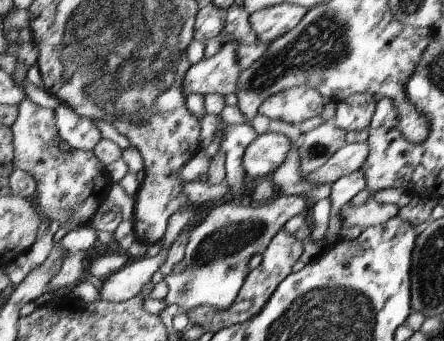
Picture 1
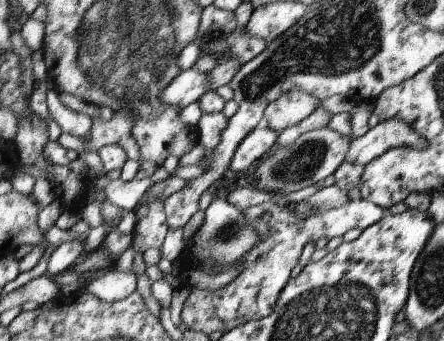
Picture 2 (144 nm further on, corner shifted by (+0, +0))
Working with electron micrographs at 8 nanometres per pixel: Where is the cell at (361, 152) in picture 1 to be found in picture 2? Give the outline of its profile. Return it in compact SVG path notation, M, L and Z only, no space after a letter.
M387 118L351 142L345 162L367 166L371 160L387 154L393 148L413 148L421 152L427 148L427 140L407 122L399 118Z

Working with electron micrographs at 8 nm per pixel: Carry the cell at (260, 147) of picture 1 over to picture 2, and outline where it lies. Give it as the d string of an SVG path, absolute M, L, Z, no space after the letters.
M255 128L253 132L249 132L243 142L237 146L229 170L233 172L243 172L247 170L255 160L263 158L271 148L275 148L279 134L269 130L269 128Z

